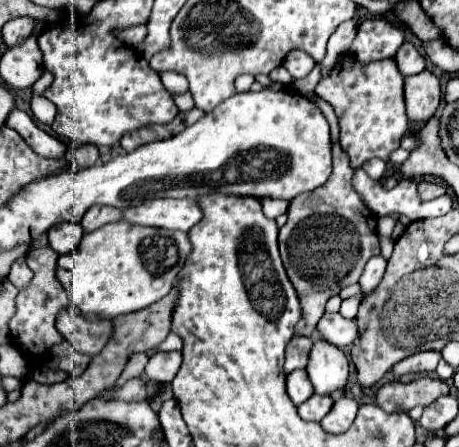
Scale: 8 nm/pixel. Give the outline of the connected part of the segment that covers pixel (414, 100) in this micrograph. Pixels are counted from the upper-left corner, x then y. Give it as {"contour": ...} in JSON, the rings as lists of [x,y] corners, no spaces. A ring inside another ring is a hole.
{"contour":[[[421,71],[419,75],[405,77],[405,105],[407,105],[407,117],[413,123],[425,123],[429,121],[441,99],[439,79],[429,71]]]}

